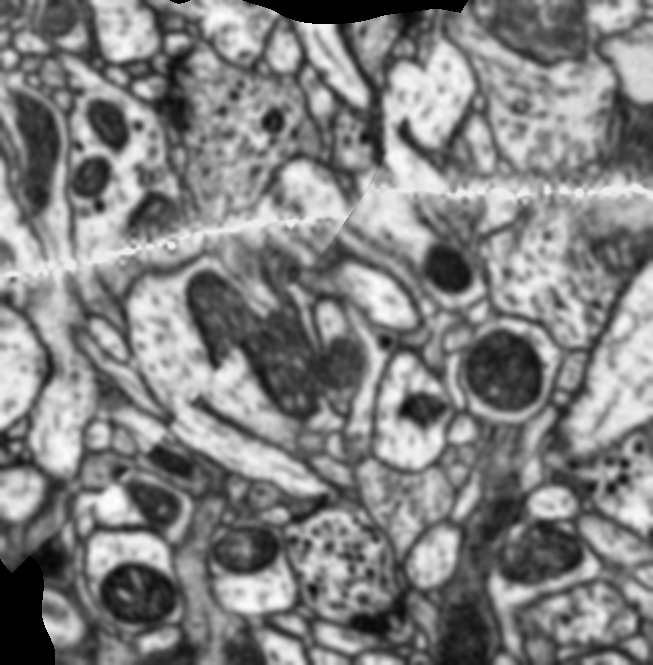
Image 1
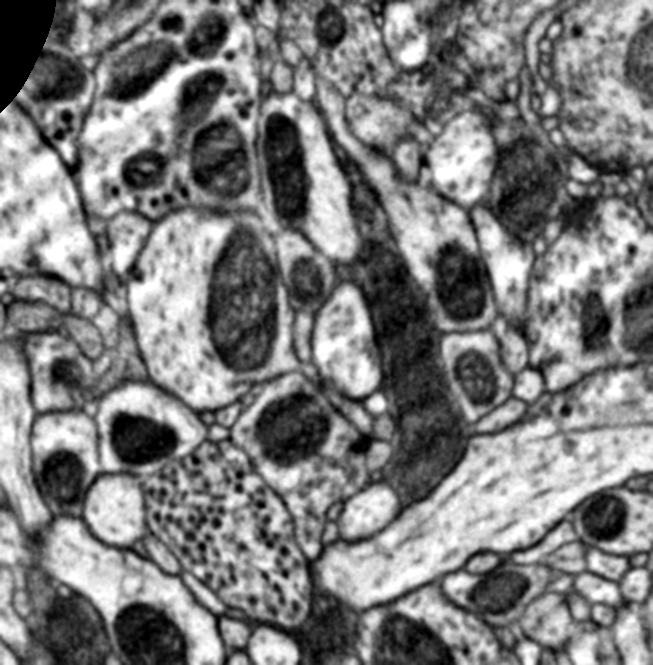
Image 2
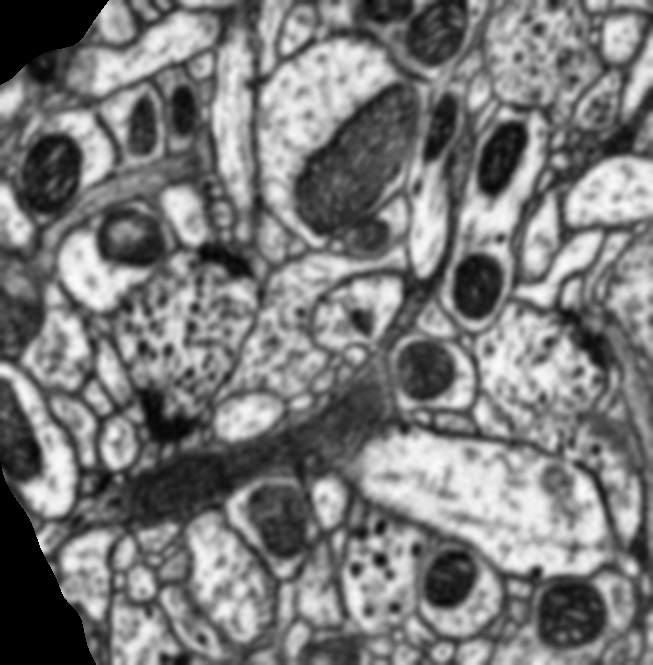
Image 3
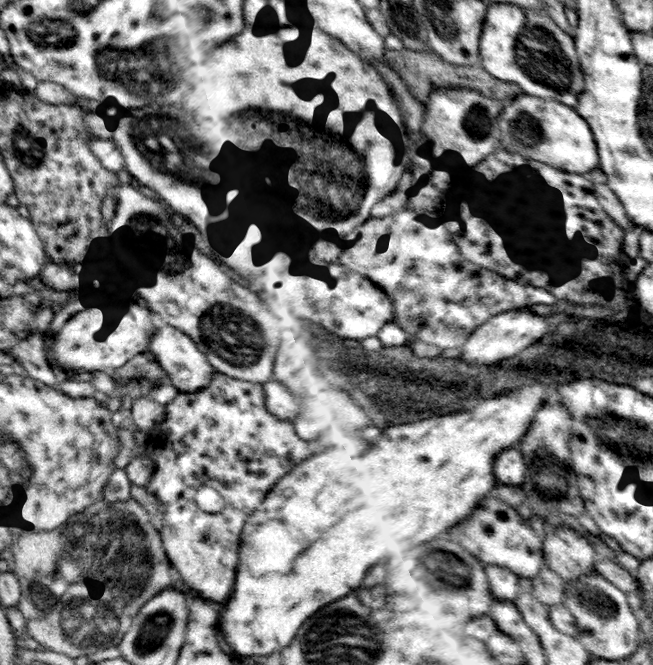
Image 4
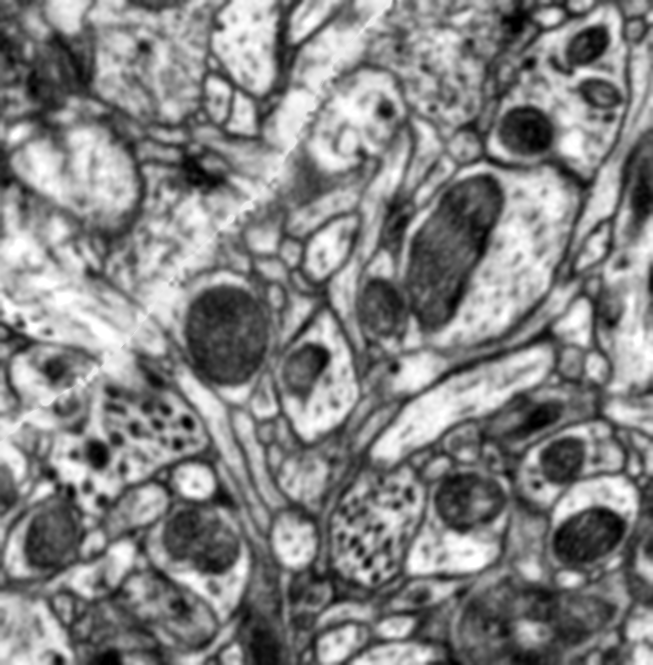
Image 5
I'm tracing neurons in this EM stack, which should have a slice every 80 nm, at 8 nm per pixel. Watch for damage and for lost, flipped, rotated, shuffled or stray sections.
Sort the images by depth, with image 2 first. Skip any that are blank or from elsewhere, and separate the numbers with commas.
2, 4, 3, 1, 5

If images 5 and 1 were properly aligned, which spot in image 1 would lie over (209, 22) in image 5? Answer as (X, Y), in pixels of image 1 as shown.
(480, 65)

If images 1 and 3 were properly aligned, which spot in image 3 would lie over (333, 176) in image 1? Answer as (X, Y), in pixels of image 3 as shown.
(547, 150)

